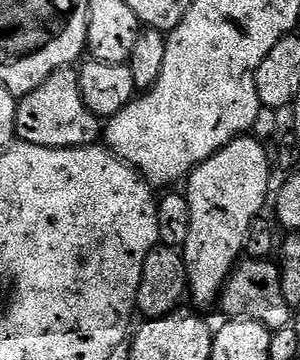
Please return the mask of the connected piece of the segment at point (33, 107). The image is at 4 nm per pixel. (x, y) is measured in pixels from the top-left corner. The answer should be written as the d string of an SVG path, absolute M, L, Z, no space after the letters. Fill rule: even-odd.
M73 68L57 70L17 103L16 137L36 146L67 148L88 146L98 141L103 130L102 119L96 118L87 108L81 95L81 80Z

